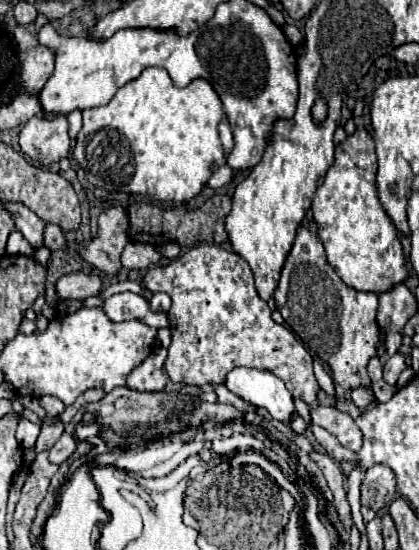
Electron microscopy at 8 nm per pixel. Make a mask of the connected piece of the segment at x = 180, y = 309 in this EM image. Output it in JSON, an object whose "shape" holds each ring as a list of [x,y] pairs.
{"shape":[[[202,244],[194,246],[192,250],[184,252],[180,258],[172,260],[168,266],[156,266],[150,270],[144,278],[144,286],[150,292],[166,292],[172,298],[172,308],[168,312],[170,330],[172,330],[172,344],[168,348],[166,358],[166,372],[172,382],[182,384],[220,384],[224,382],[230,368],[236,366],[252,366],[260,370],[268,370],[284,380],[286,388],[302,398],[306,404],[312,404],[316,400],[316,394],[320,390],[314,374],[312,374],[312,356],[304,348],[302,342],[288,330],[286,326],[276,324],[270,318],[268,304],[256,294],[252,270],[246,260],[242,260],[238,254],[228,252],[216,244]]]}

